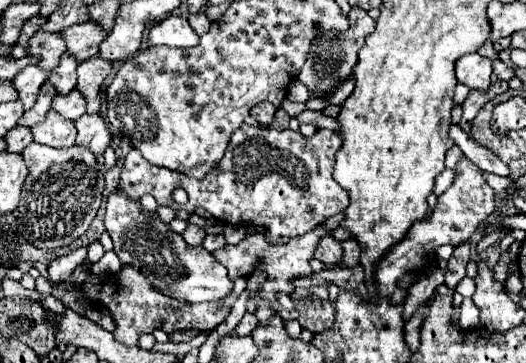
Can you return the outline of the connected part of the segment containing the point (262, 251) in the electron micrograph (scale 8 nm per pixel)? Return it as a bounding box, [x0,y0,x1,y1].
[214,226,354,300]

